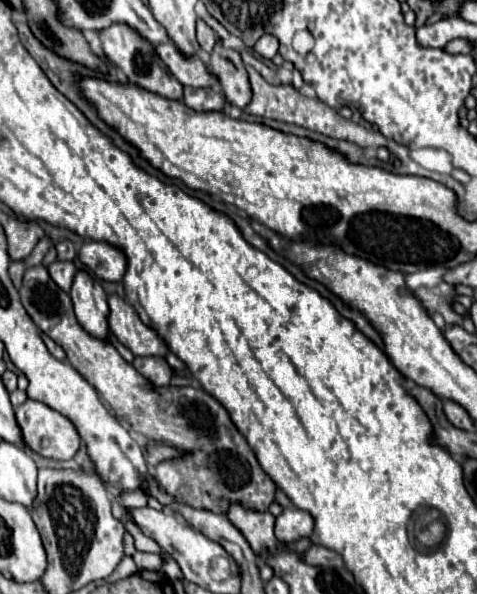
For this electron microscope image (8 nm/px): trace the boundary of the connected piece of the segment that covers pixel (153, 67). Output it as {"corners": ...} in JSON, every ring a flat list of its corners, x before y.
{"corners":[[110,24,108,28,104,30,98,30,98,36,102,40,102,50,106,54,106,58,122,68,122,72,128,76,130,84,134,86,140,86,148,92,154,92,154,94,160,94,164,98,170,98,170,100,182,100,182,94,184,94,184,86,170,74,170,70,164,66,164,62,158,58,156,54,156,48,144,40,134,28,130,28,128,24]]}

